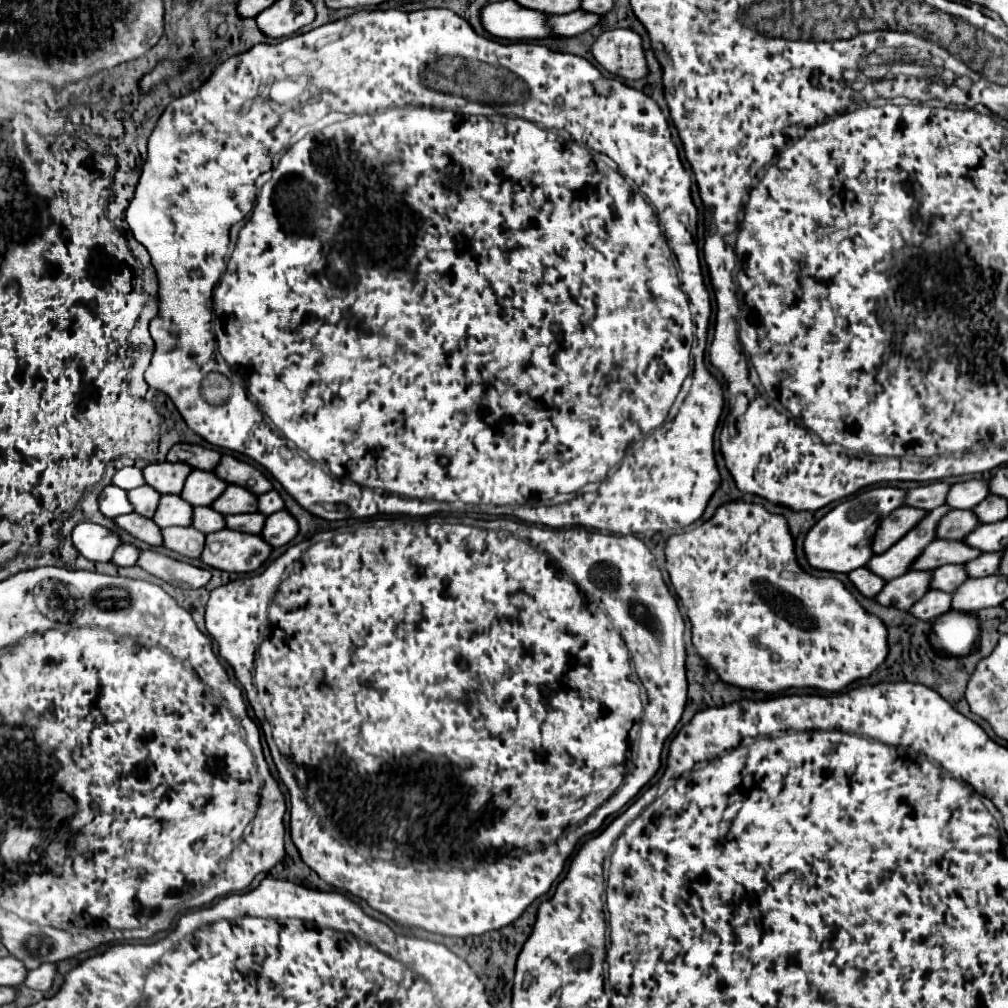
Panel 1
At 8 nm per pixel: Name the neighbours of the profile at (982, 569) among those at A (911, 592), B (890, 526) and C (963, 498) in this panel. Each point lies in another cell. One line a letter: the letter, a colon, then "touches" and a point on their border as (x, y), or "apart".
A: apart
B: apart
C: apart

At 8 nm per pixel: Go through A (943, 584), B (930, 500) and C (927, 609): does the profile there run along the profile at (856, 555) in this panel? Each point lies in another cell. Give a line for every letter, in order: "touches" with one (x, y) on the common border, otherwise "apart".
A: apart
B: touches (904, 497)
C: apart

